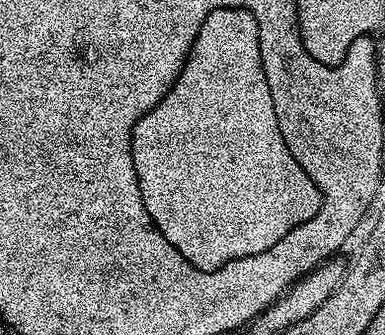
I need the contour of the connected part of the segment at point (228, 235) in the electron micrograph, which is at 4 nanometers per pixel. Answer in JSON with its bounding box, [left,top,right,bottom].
[134,20,285,269]

